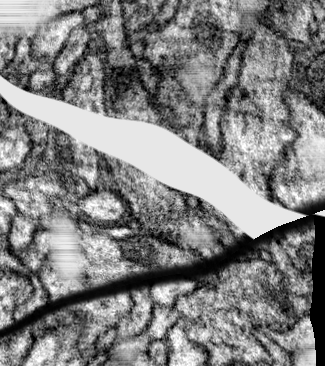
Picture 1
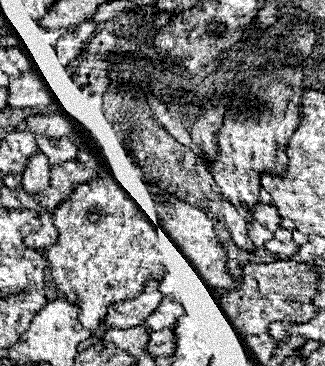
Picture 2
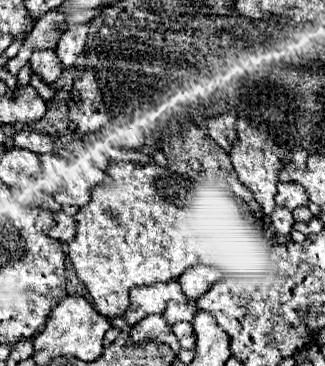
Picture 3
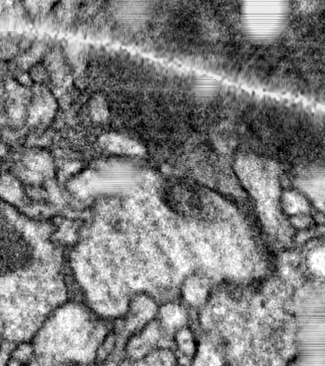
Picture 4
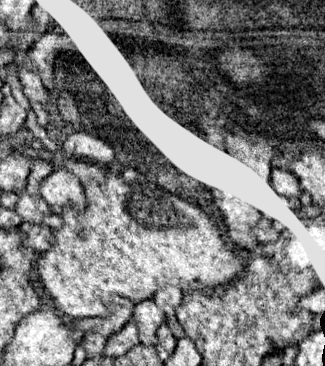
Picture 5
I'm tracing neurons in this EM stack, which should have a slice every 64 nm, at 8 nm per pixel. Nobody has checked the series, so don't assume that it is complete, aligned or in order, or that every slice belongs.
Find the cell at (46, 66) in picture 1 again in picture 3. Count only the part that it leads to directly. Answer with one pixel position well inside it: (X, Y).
(44, 63)

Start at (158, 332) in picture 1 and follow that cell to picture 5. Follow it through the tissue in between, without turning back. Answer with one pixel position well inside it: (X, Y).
(148, 317)

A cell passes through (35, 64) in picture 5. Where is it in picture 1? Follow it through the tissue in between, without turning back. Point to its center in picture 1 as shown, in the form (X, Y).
(74, 50)

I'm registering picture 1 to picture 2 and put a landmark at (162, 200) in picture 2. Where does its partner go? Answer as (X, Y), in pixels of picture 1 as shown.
(157, 248)

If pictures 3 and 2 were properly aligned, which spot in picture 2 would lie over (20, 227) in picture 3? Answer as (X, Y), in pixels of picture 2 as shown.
(0, 232)

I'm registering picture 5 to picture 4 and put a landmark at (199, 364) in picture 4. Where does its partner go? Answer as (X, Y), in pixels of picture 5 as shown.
(179, 359)

